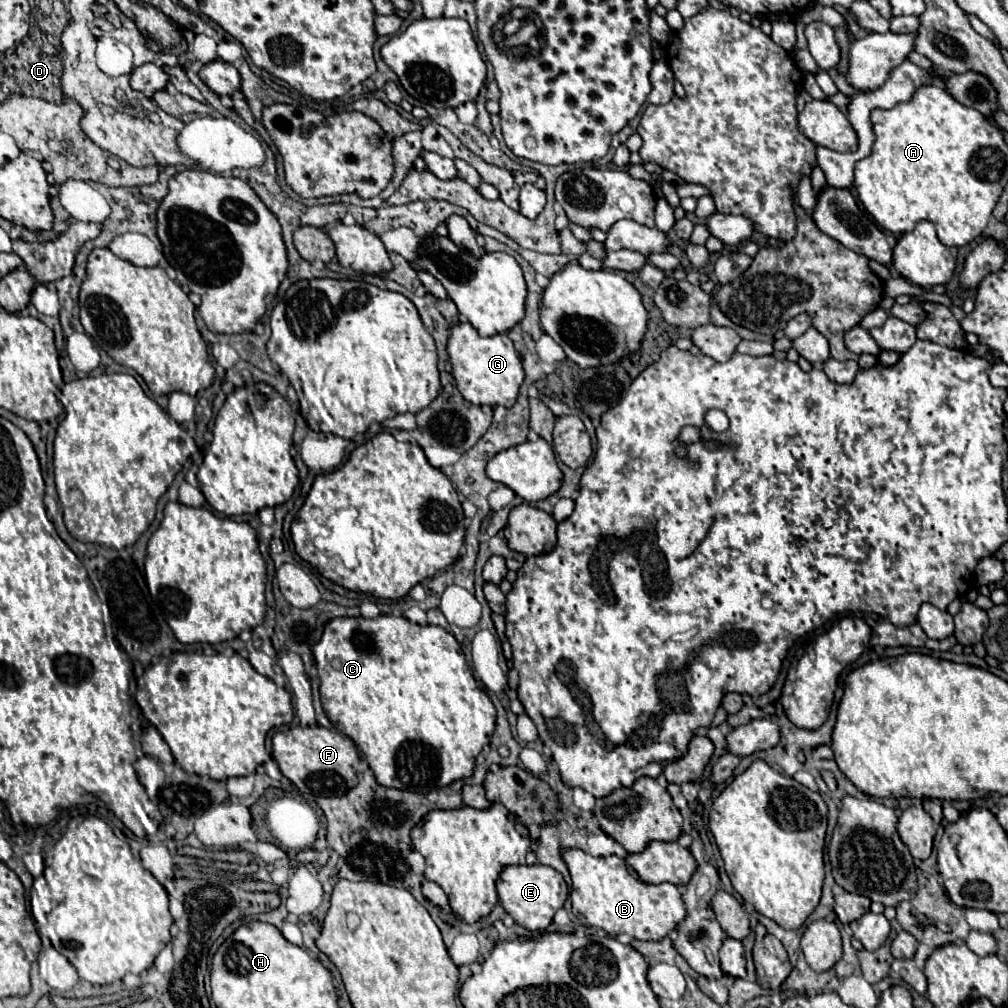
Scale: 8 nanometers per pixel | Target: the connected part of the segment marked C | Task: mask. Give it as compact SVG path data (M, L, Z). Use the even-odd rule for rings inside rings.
M381 614L379 618L373 618L373 620L367 620L367 618L333 618L325 626L321 640L311 648L311 652L313 652L315 664L317 664L317 672L319 672L319 694L321 694L321 704L323 704L327 718L331 720L331 724L335 726L337 732L349 736L355 742L355 746L365 754L365 760L369 762L369 766L375 772L375 778L381 786L427 794L431 790L439 790L443 786L449 786L455 780L469 778L473 774L475 758L481 754L483 746L489 744L489 740L495 732L495 706L493 706L491 698L487 696L487 692L477 684L473 670L471 670L465 654L461 652L459 642L445 628L433 626L433 624L419 626L419 624L413 624L405 616L399 616L399 614Z

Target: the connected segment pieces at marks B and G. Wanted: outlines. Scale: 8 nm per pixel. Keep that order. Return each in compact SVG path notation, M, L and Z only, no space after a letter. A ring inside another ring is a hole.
M567 848L563 858L571 872L571 902L573 914L585 926L597 926L611 936L629 934L637 940L663 940L685 918L685 904L675 884L647 884L639 880L637 872L619 856L595 858L583 850Z
M463 322L451 328L447 352L449 352L449 362L453 364L451 374L455 378L457 390L463 394L465 400L479 406L489 404L489 406L513 408L519 396L519 388L525 380L525 372L521 356L513 348L513 342L509 340L507 334L483 338L469 322Z

